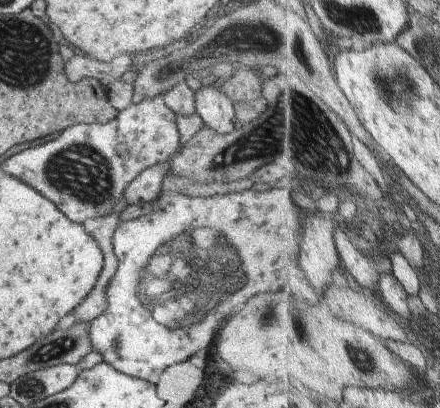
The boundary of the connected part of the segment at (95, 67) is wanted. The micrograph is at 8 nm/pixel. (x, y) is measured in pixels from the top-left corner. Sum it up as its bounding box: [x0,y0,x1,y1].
[65,55,125,85]

